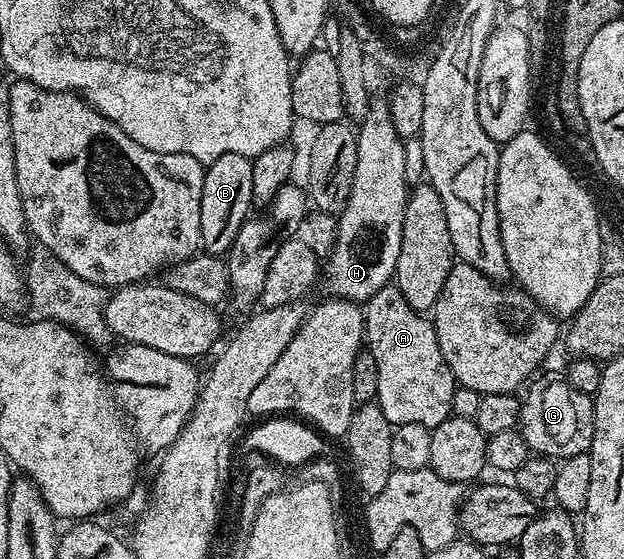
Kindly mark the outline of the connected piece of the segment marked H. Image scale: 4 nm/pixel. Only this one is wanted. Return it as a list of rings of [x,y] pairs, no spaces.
[[[370,99],[367,114],[355,131],[355,178],[345,209],[337,216],[337,237],[323,264],[323,284],[325,280],[330,297],[364,302],[383,290],[397,275],[405,204],[410,189],[405,178],[405,141],[391,123],[388,99]]]

